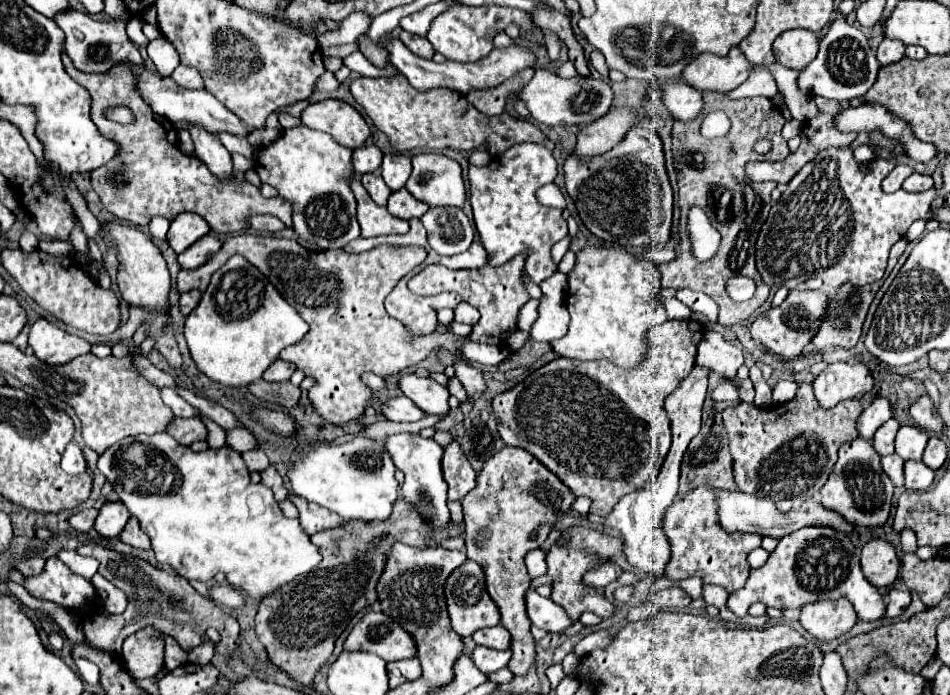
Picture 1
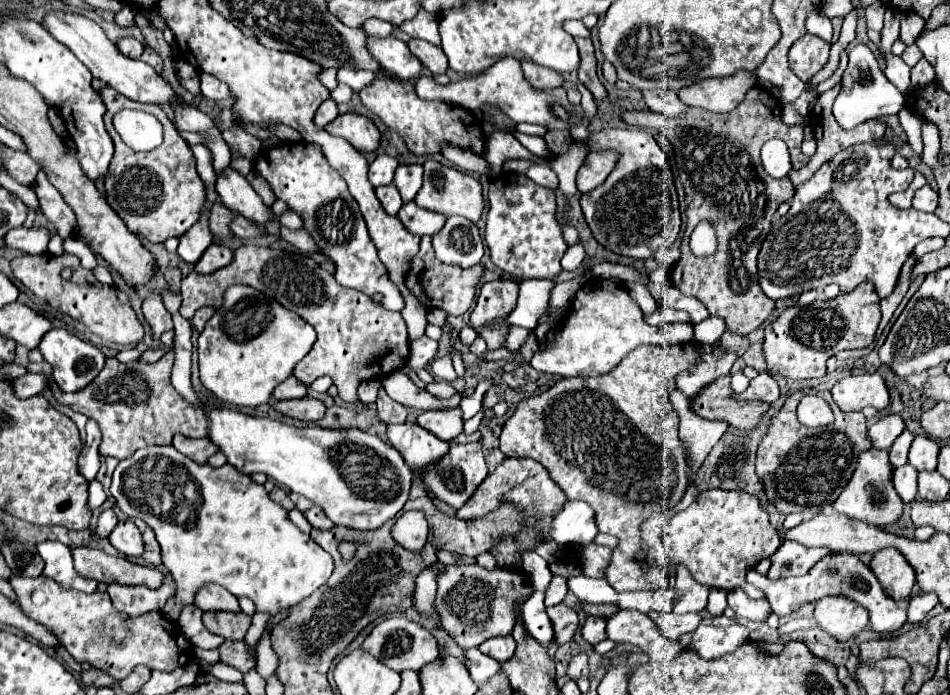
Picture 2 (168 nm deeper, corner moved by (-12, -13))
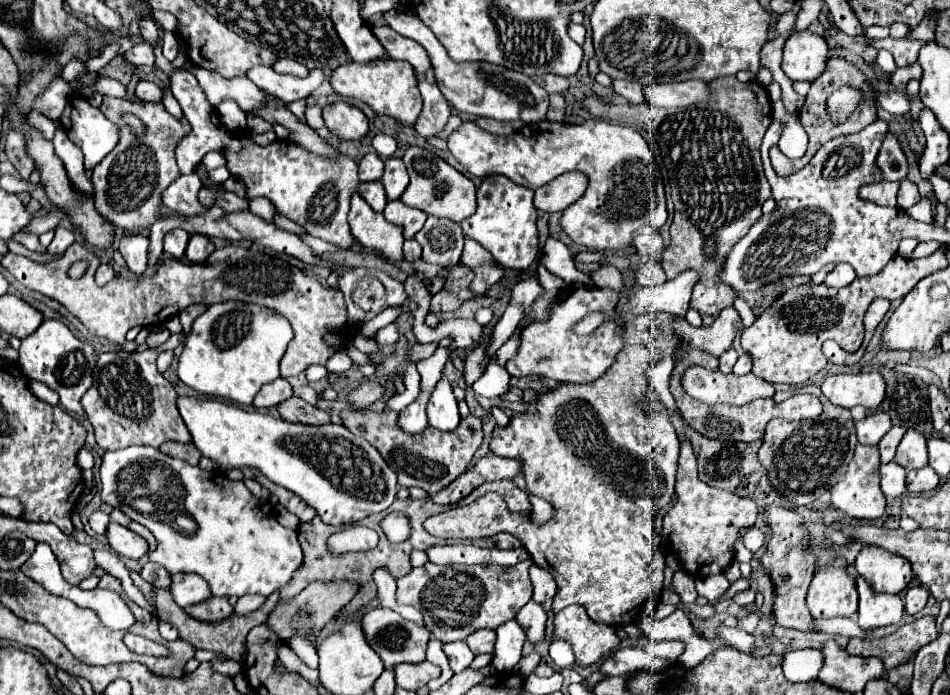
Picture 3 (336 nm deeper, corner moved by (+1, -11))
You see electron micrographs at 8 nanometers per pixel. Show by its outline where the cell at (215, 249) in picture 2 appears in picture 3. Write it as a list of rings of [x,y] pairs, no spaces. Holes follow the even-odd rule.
[[[191,235],[185,255],[191,263],[205,263],[213,251],[215,251],[215,245],[207,235]]]

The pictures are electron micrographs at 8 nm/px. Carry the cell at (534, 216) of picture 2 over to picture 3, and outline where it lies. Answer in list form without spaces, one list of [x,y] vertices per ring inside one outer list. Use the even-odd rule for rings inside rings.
[[[505,175],[485,177],[477,189],[477,211],[467,217],[461,227],[465,235],[485,247],[497,263],[511,269],[527,269],[539,259],[539,231],[537,209],[533,205],[533,191],[507,179]]]

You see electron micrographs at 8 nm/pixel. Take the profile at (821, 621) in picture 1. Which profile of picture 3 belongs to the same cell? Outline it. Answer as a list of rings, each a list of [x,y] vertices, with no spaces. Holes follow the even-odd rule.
[[[833,559],[823,571],[815,573],[807,593],[807,607],[815,619],[857,615],[857,589],[847,573],[845,559]]]

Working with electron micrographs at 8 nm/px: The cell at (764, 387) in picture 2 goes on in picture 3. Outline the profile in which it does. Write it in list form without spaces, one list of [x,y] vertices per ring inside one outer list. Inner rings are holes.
[[[703,367],[687,369],[683,375],[683,387],[689,395],[707,405],[745,405],[761,397],[773,397],[775,393],[771,383],[765,383],[753,373],[737,377],[733,373],[723,375],[721,371],[707,371]]]

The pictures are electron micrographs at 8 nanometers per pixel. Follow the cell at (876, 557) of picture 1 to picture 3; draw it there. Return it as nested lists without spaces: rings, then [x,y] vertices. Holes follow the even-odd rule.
[[[873,545],[861,549],[855,559],[855,569],[881,593],[901,593],[911,581],[911,565],[905,557]]]

